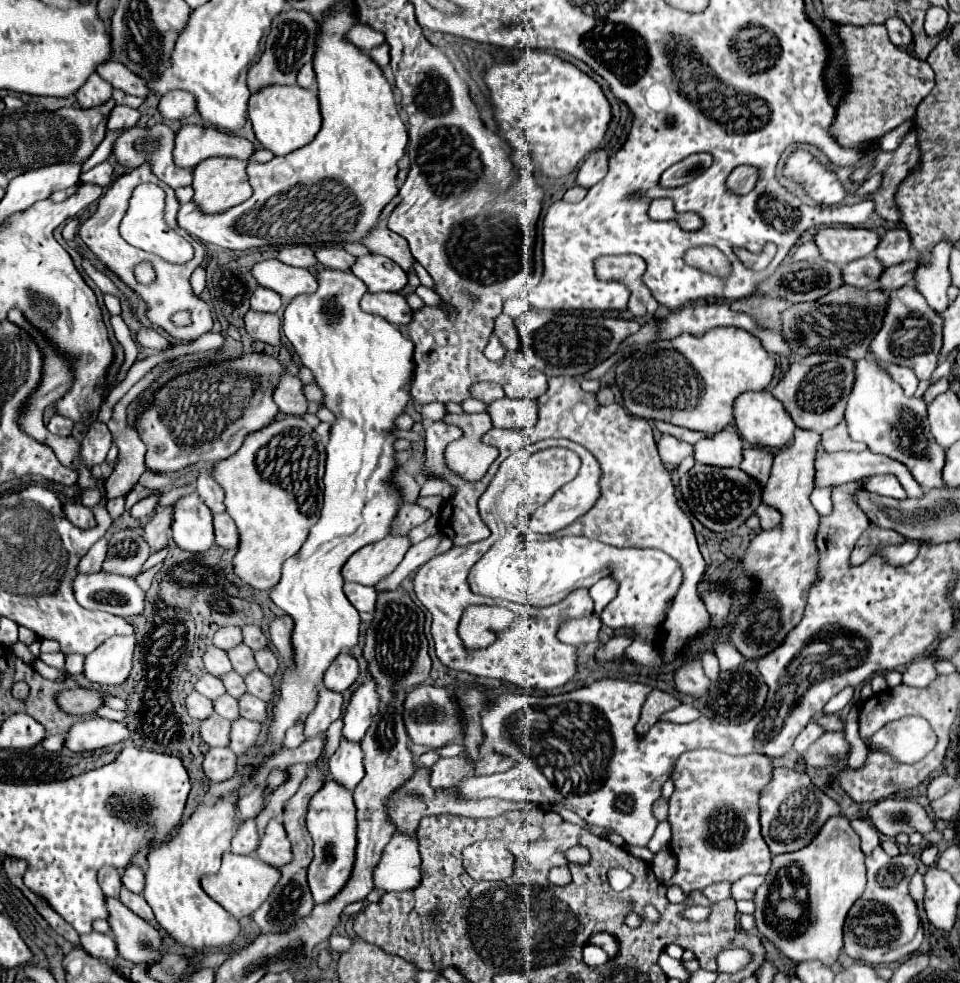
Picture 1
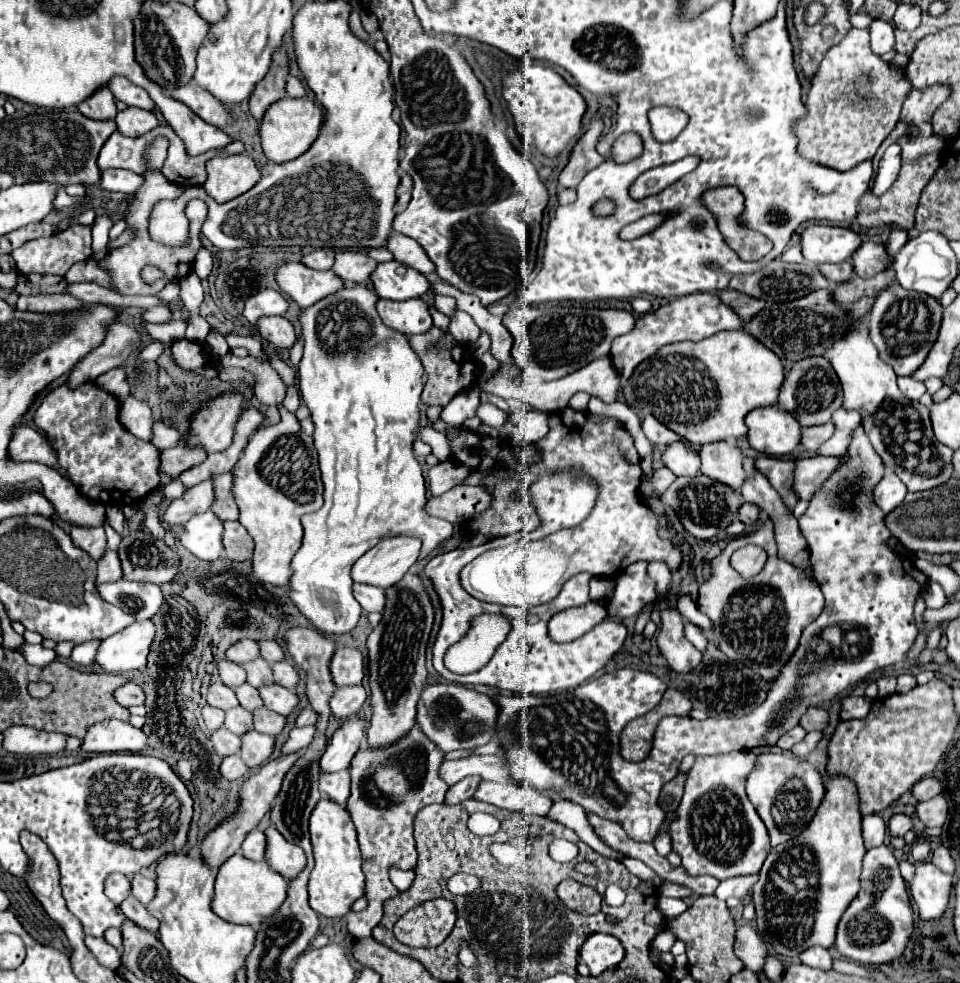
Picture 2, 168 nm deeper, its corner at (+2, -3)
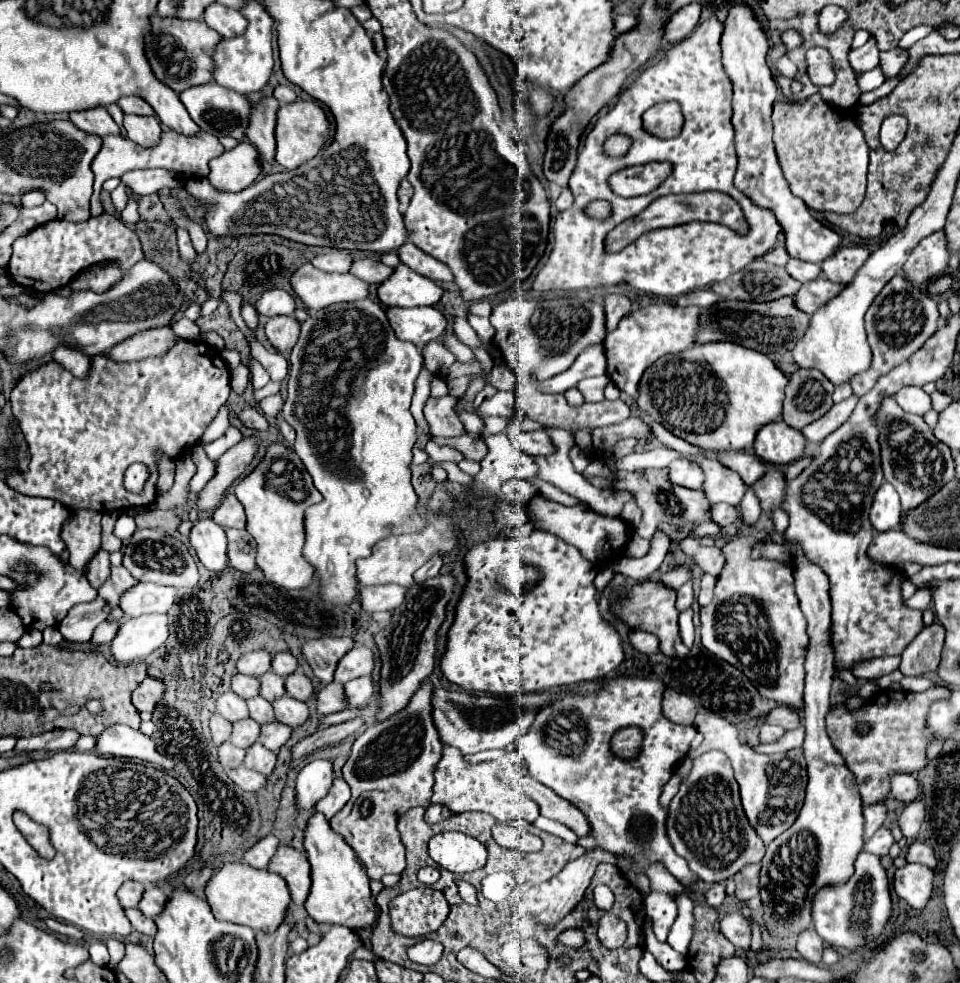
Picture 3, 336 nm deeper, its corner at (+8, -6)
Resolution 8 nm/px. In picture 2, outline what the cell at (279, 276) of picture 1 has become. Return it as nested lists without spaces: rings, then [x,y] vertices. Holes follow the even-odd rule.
[[[288,262],[278,266],[276,284],[280,292],[292,298],[300,308],[308,308],[320,298],[342,288],[342,280],[330,270],[318,272],[312,268],[304,268],[302,262]]]

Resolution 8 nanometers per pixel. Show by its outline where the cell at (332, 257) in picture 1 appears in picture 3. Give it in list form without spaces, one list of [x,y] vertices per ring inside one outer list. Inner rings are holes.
[[[364,257],[364,259],[354,261],[354,269],[350,273],[354,273],[356,277],[362,277],[362,281],[370,281],[370,285],[380,285],[382,281],[386,281],[394,273],[394,269],[386,267],[378,259]]]

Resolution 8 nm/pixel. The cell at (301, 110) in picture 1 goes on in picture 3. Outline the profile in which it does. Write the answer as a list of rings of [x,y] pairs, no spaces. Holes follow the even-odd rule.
[[[294,101],[282,105],[278,109],[278,125],[276,125],[276,137],[278,137],[276,163],[280,163],[286,169],[300,167],[302,163],[318,155],[318,151],[326,145],[328,135],[330,135],[330,123],[326,111],[316,101]]]

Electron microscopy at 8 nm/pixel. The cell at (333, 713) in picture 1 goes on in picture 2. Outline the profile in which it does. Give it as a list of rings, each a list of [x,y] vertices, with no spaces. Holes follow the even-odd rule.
[[[346,686],[346,688],[336,688],[328,704],[330,704],[332,716],[342,720],[356,714],[362,708],[364,700],[366,700],[366,692],[362,686]]]

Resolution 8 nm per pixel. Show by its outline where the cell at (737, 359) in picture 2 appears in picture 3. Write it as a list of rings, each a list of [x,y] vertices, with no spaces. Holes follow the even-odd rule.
[[[726,341],[706,343],[706,345],[694,345],[682,353],[662,357],[658,363],[646,369],[640,381],[638,407],[644,413],[652,415],[652,419],[656,419],[676,437],[688,441],[690,445],[702,449],[740,451],[752,447],[756,433],[764,425],[782,419],[786,385],[788,385],[788,377],[766,355]]]

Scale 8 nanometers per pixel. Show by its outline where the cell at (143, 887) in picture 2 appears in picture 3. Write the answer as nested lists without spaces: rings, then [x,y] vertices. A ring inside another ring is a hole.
[[[148,885],[146,897],[142,897],[142,901],[140,901],[140,911],[146,917],[152,919],[152,917],[156,917],[156,915],[162,913],[162,909],[166,907],[166,903],[168,903],[168,895],[160,887]]]

